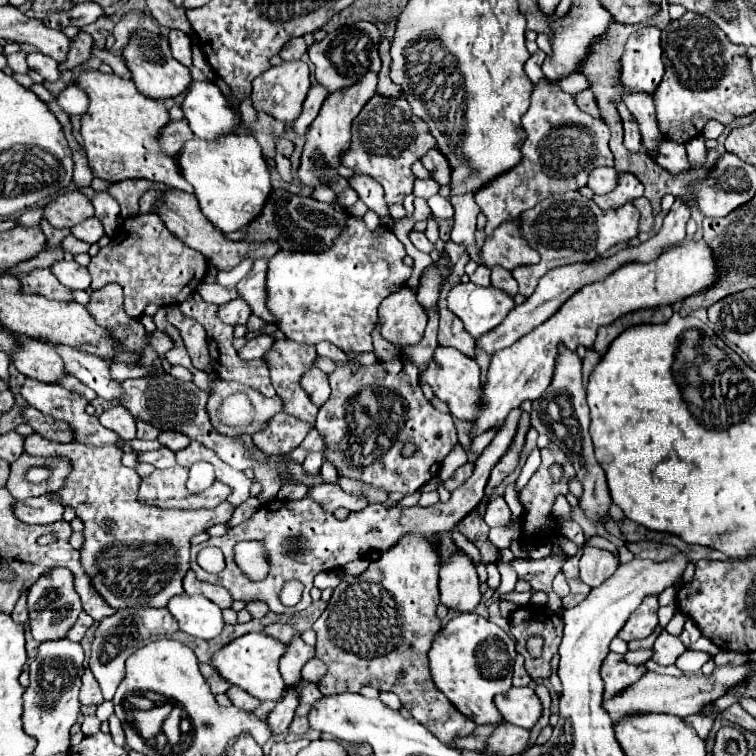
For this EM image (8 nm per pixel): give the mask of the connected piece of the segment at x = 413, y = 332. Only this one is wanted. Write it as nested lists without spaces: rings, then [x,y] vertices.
[[[406,286],[402,292],[396,292],[394,296],[388,296],[380,308],[378,308],[378,314],[380,314],[380,334],[382,338],[386,338],[390,344],[394,346],[402,346],[402,344],[418,344],[424,336],[424,328],[426,328],[426,312],[424,308],[418,304],[416,300],[416,294]]]

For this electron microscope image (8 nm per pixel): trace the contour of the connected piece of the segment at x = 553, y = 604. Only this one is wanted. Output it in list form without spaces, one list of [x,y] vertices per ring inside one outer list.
[[[552,552],[544,560],[514,560],[512,562],[520,580],[526,580],[534,590],[547,594],[546,606],[556,614],[560,614],[563,608],[560,597],[552,590],[552,580],[560,572],[566,558],[568,554],[564,552],[558,552],[558,554]]]

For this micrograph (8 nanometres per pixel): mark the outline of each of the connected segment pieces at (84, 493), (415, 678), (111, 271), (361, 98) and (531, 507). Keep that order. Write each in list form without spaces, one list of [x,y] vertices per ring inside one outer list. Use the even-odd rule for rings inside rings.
[[[32,434],[26,438],[24,444],[26,454],[32,456],[62,456],[68,458],[72,464],[72,472],[68,474],[64,486],[52,496],[58,496],[62,506],[72,506],[76,516],[84,522],[84,548],[82,548],[82,566],[90,572],[94,580],[94,588],[102,594],[102,598],[116,610],[124,608],[166,608],[170,598],[180,596],[184,592],[182,580],[188,572],[190,560],[190,538],[208,530],[214,524],[230,522],[234,506],[230,502],[220,502],[216,508],[210,510],[162,510],[154,506],[144,506],[138,502],[138,486],[140,476],[134,468],[122,466],[122,450],[116,444],[106,446],[82,446],[82,444],[58,444],[42,438],[40,434]]]
[[[404,536],[394,548],[390,548],[390,552],[384,552],[378,562],[372,562],[370,568],[358,576],[358,582],[340,582],[326,610],[314,622],[314,632],[318,634],[316,656],[328,666],[328,674],[322,678],[318,688],[324,696],[358,692],[362,686],[394,692],[402,706],[408,708],[420,724],[434,732],[434,736],[444,744],[452,744],[454,736],[470,734],[476,724],[466,720],[466,716],[462,716],[450,700],[438,692],[428,668],[428,650],[432,648],[436,632],[442,628],[440,618],[436,616],[440,604],[438,570],[440,564],[438,556],[434,556],[434,548],[430,548],[430,536]]]
[[[138,214],[122,222],[114,240],[100,248],[100,252],[90,260],[88,270],[92,274],[92,290],[100,290],[110,282],[120,284],[124,290],[126,314],[138,318],[148,302],[156,306],[174,306],[174,302],[192,296],[208,272],[208,264],[200,252],[186,248],[176,236],[168,234],[168,228],[162,224],[158,214]]]
[[[368,72],[362,80],[358,80],[358,84],[328,94],[328,98],[324,100],[324,104],[320,108],[320,114],[316,116],[316,120],[310,124],[310,128],[306,132],[302,164],[298,168],[298,178],[302,184],[316,188],[316,186],[324,186],[324,184],[332,186],[336,182],[340,152],[344,152],[350,144],[350,124],[360,114],[362,106],[376,94],[376,84],[378,84],[376,74]]]
[[[550,444],[548,448],[544,448],[542,452],[542,464],[540,468],[536,470],[536,474],[530,478],[530,482],[524,486],[522,494],[520,494],[520,502],[526,510],[524,514],[524,530],[530,534],[530,538],[540,538],[540,536],[550,536],[550,532],[554,530],[554,520],[552,520],[552,504],[556,500],[558,494],[568,494],[568,480],[574,478],[574,468],[570,464],[570,460],[566,460],[564,452],[556,446],[556,444]],[[552,464],[560,464],[562,466],[562,478],[558,482],[552,480],[552,474],[550,474],[550,466]]]

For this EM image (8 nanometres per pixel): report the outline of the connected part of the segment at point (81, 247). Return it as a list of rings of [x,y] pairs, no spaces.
[[[72,234],[70,236],[66,236],[62,242],[60,242],[60,248],[64,250],[64,252],[70,252],[70,254],[80,254],[80,252],[88,252],[88,244],[86,242],[82,242],[82,240],[78,240],[78,238],[74,238]]]

